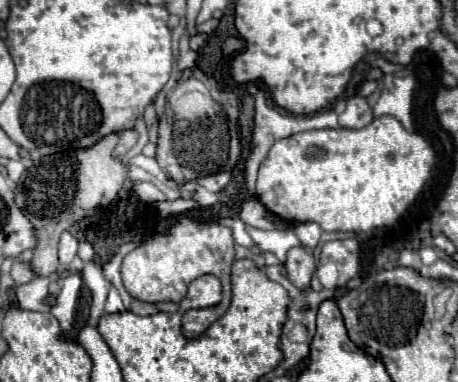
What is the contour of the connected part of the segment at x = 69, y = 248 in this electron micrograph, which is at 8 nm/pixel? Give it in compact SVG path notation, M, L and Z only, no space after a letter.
M68 231L62 233L62 237L60 237L60 257L62 257L62 263L70 263L76 257L76 249L78 249L76 237L72 237Z

